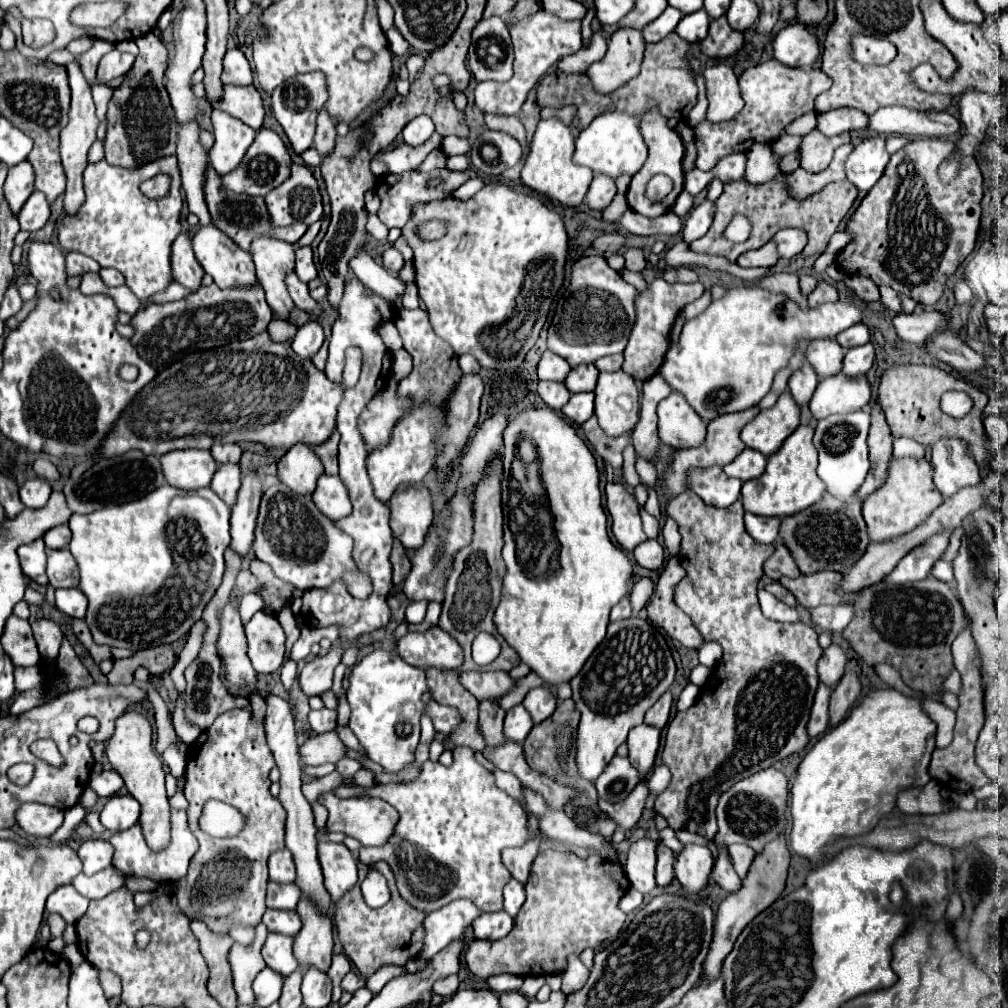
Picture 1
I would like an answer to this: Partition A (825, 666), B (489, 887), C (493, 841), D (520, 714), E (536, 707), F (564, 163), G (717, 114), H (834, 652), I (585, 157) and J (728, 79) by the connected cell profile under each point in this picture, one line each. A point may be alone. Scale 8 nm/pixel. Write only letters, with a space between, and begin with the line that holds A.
A H
B C
D
E
F
G J
I

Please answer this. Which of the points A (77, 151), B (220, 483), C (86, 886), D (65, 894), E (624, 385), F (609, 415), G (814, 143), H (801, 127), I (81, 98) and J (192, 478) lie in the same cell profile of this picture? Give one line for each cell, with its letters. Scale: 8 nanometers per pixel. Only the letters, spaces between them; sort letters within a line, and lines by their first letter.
A I
B
C
D
E F
G
H
J

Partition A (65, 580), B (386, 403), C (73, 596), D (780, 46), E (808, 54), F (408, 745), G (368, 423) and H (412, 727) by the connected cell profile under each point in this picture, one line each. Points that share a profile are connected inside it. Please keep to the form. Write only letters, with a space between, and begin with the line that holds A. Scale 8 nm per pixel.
A
B G
C
D E
F H

